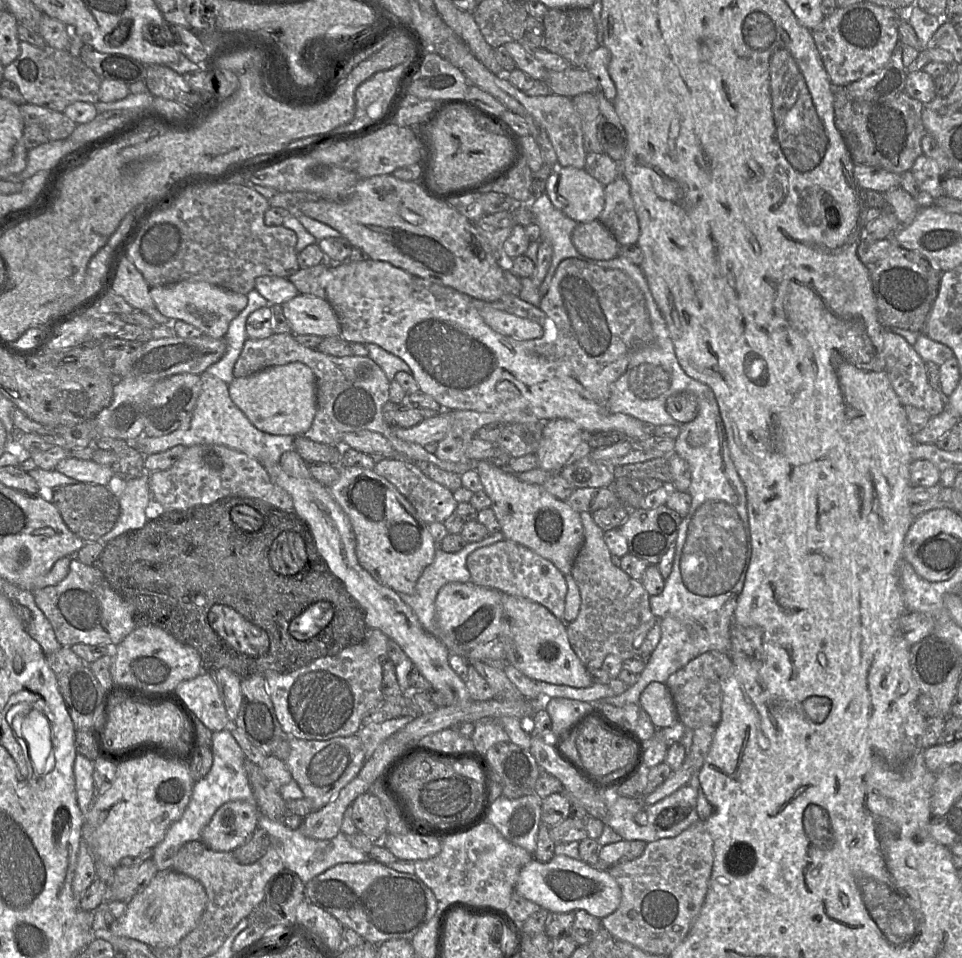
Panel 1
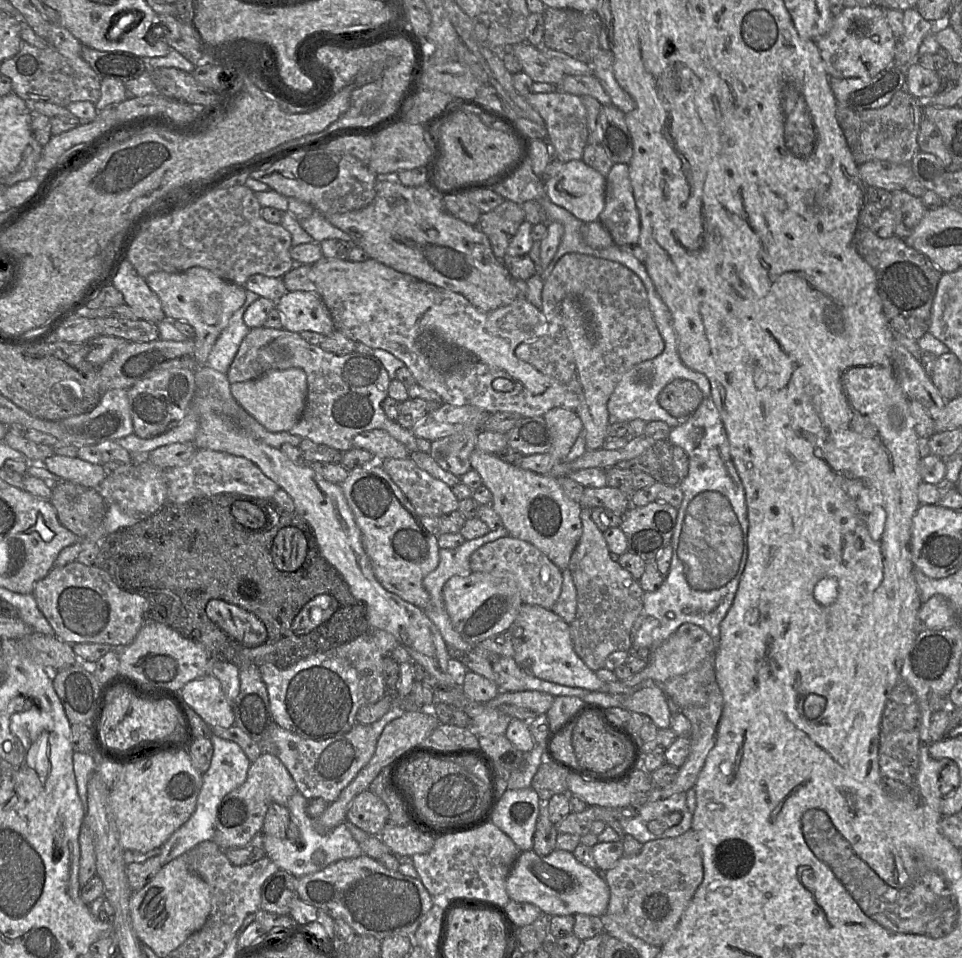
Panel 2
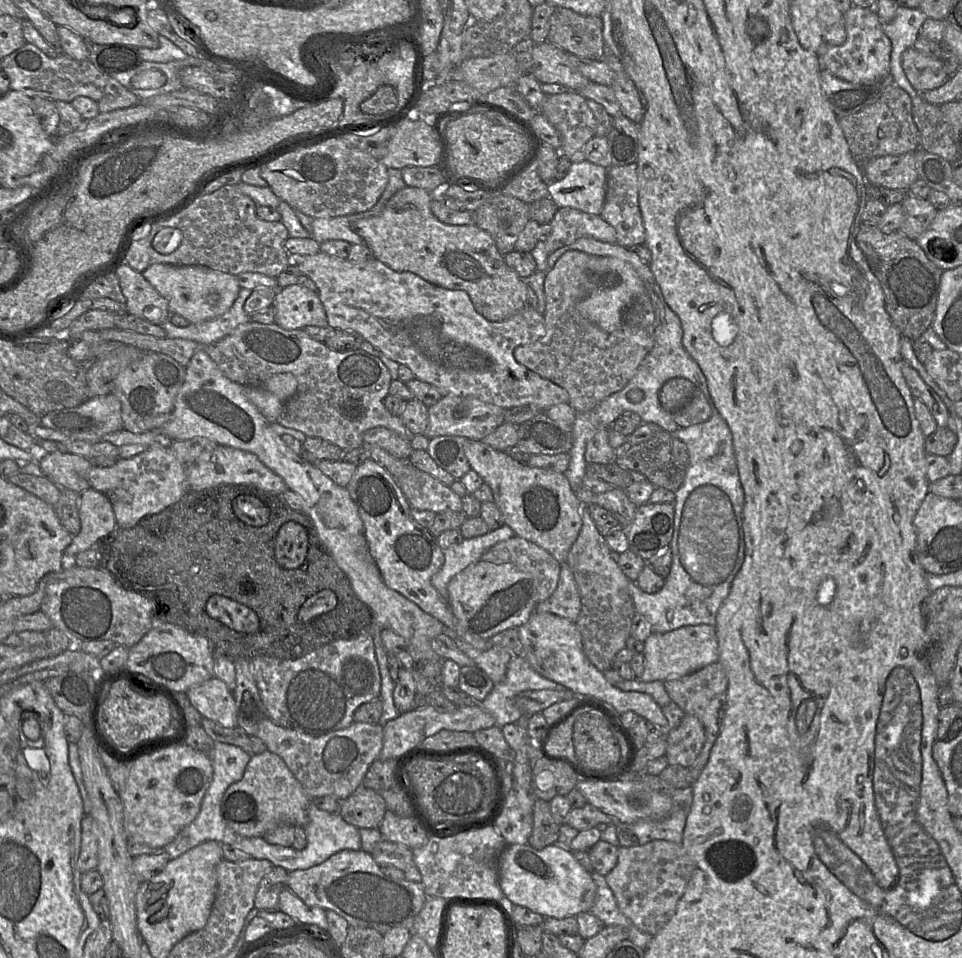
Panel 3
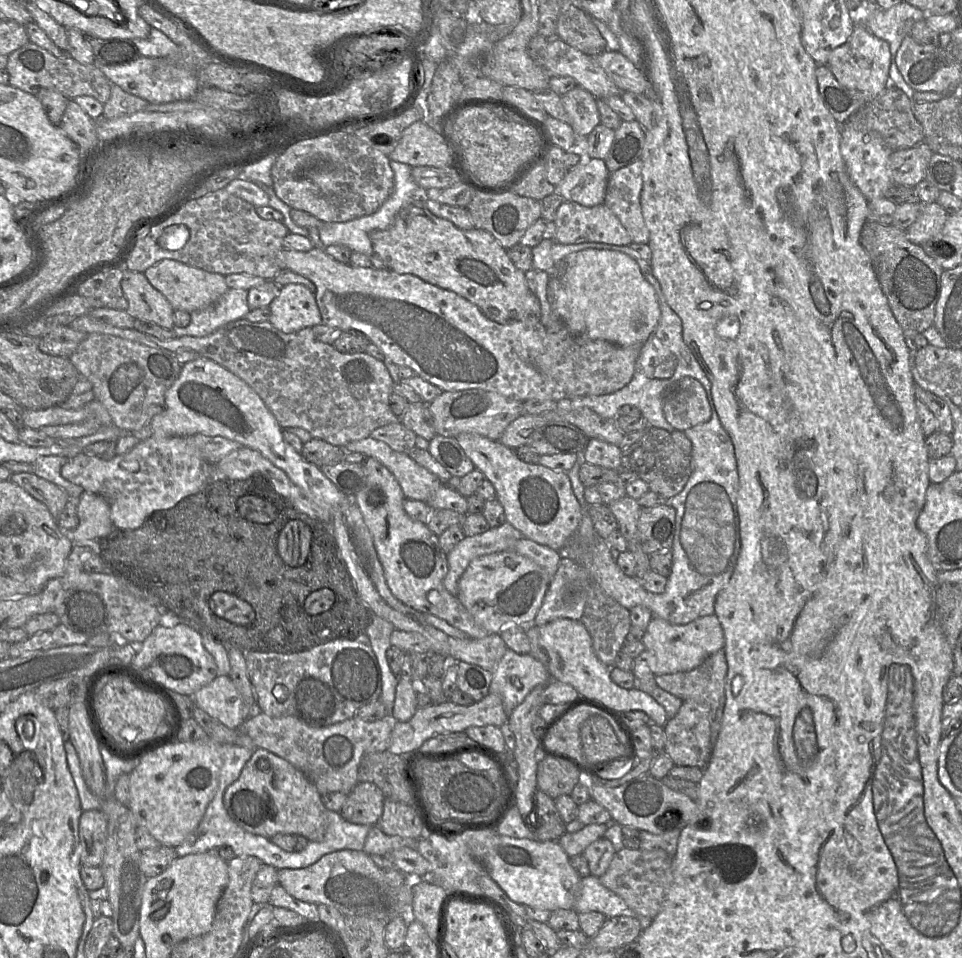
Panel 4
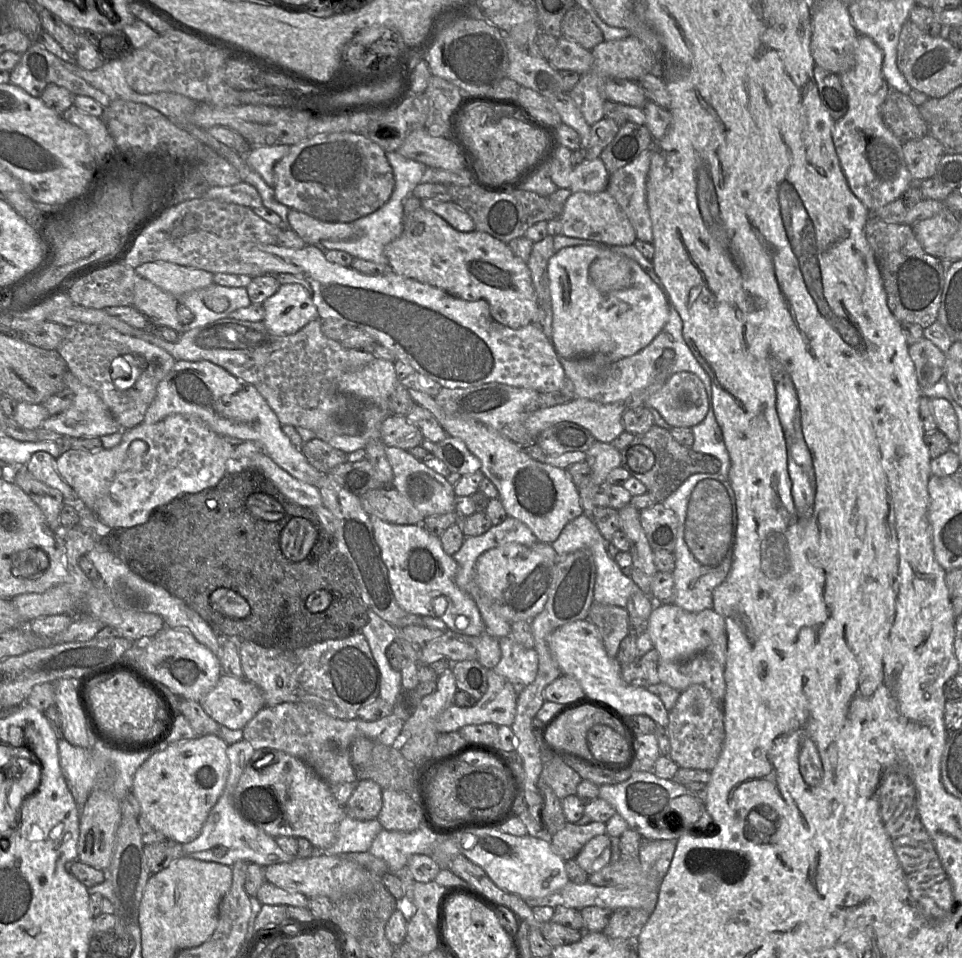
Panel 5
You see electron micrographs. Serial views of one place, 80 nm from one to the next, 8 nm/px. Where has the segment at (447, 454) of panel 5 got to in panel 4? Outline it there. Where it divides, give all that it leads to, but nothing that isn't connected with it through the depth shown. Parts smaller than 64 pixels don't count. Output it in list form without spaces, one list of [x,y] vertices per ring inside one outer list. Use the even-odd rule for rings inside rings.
[[[436,435],[429,441],[428,451],[452,476],[462,478],[475,469],[455,437]]]

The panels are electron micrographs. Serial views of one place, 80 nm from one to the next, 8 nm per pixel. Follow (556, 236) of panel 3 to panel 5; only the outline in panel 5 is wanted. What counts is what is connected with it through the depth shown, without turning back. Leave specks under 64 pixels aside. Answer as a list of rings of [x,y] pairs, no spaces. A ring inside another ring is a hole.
[[[607,190],[597,193],[572,193],[566,200],[562,213],[556,218],[562,224],[561,235],[570,238],[592,240],[616,246],[632,245],[637,239],[627,216]]]

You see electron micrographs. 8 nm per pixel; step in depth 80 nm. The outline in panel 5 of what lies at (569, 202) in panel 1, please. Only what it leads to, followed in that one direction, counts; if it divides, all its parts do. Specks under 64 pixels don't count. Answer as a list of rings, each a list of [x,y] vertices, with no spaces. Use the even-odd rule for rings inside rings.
[[[600,157],[575,166],[570,174],[572,193],[597,193],[607,190],[609,173]]]

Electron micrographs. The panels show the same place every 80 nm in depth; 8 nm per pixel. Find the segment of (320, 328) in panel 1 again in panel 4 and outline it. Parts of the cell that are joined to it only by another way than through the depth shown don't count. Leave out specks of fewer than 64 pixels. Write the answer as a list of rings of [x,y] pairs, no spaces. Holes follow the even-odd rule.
[[[302,284],[280,287],[278,296],[269,308],[269,322],[287,334],[322,323],[315,294]]]

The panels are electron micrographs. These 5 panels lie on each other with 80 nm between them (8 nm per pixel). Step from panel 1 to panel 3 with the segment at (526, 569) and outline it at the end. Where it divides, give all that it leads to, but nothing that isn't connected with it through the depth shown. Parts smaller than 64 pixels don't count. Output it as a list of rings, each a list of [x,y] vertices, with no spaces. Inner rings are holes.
[[[514,536],[487,549],[481,561],[510,563],[528,574],[536,589],[536,602],[548,599],[556,590],[560,563],[546,550],[522,537]]]

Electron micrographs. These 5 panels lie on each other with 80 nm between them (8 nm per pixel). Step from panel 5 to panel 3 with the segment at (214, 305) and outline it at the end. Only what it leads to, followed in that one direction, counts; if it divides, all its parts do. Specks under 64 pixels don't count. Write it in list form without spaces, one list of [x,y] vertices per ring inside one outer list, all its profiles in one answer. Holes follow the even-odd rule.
[[[241,288],[231,308],[219,317],[199,323],[190,323],[183,328],[173,325],[169,320],[159,326],[165,330],[167,338],[188,339],[200,345],[213,344],[239,325],[250,321],[250,316],[244,311],[244,305],[252,291]]]

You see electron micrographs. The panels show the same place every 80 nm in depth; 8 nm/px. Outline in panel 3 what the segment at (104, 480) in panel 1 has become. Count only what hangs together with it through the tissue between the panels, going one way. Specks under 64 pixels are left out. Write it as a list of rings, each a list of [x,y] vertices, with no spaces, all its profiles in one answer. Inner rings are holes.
[[[69,452],[48,453],[39,461],[45,477],[62,489],[69,489],[79,494],[90,488],[87,474],[93,463],[79,455]]]

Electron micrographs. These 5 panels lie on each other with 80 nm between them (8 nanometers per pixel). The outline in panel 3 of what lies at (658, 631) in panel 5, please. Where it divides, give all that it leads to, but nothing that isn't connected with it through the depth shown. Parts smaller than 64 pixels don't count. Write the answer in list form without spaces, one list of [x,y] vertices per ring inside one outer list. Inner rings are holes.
[[[699,624],[657,633],[652,632],[644,641],[645,668],[637,680],[643,682],[665,681],[694,673],[718,661],[719,647],[715,625]]]

